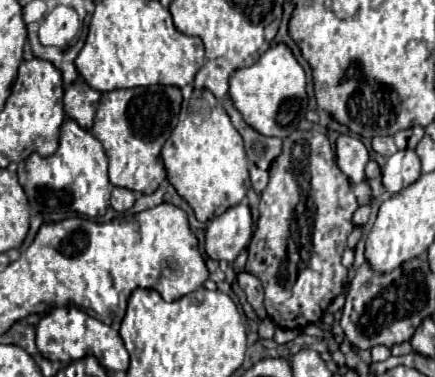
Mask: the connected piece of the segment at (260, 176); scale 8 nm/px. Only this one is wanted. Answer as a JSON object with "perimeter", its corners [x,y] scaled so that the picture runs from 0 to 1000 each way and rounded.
{"perimeter":[[[577,438],[577,443],[572,443],[572,459],[577,459],[577,496],[582,496],[591,512],[600,512],[600,507],[609,501],[614,480],[618,480],[618,454],[605,454],[605,448],[595,448],[591,438]]]}

